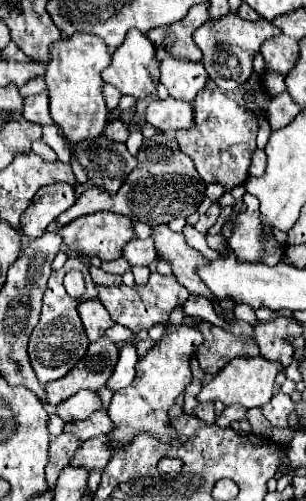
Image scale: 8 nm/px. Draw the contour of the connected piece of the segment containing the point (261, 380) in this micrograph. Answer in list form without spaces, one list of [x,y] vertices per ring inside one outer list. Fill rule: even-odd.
[[[263,356],[257,358],[235,358],[231,360],[227,366],[223,366],[223,370],[219,370],[219,374],[207,382],[199,394],[199,402],[223,402],[225,406],[229,404],[239,404],[245,408],[259,408],[263,404],[267,404],[273,396],[273,384],[275,384],[275,376],[283,370],[283,366],[279,362],[271,362],[265,360]]]

